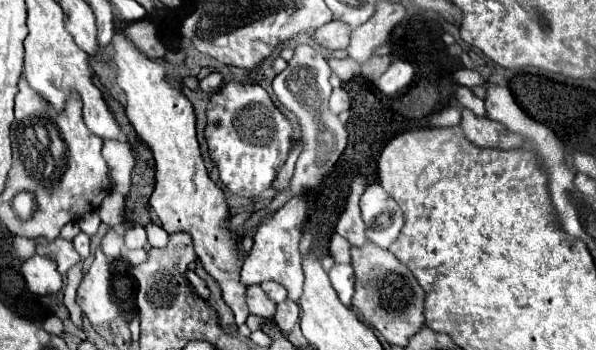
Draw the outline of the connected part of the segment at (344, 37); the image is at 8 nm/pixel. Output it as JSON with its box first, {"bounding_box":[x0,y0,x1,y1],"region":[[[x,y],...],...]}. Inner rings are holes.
{"bounding_box":[313,21,351,51],"region":[[[331,21],[331,23],[315,29],[313,39],[329,51],[347,49],[347,45],[351,41],[351,27],[343,25],[343,21]]]}

